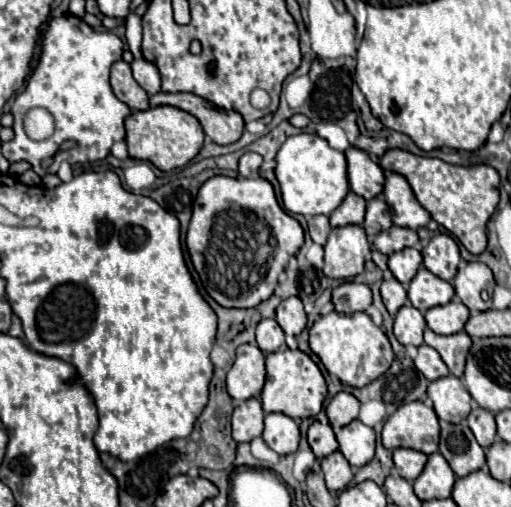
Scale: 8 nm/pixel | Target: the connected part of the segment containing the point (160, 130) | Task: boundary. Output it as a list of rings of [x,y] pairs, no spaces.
[[[169,106],[131,112],[131,116],[125,120],[125,130],[127,130],[125,142],[129,148],[129,156],[135,160],[147,160],[165,172],[181,168],[189,160],[193,160],[199,154],[205,138],[203,128],[195,116],[189,116],[189,112],[181,112],[179,108]]]

